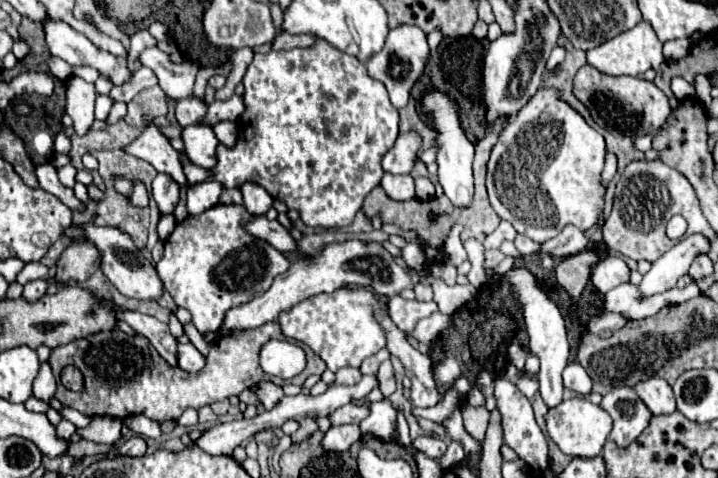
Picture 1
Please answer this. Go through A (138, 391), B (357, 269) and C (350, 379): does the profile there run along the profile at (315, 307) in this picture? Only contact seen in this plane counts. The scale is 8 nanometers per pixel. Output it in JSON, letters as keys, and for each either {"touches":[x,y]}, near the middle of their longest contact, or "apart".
{"A":{"touches":[281,329]},"B":{"touches":[308,298]},"C":{"touches":[346,366]}}

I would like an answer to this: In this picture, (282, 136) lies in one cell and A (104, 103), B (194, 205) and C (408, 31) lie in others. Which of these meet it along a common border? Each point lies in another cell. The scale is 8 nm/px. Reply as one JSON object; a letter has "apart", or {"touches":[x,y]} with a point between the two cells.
{"A":"apart","B":{"touches":[218,181]},"C":{"touches":[382,83]}}

